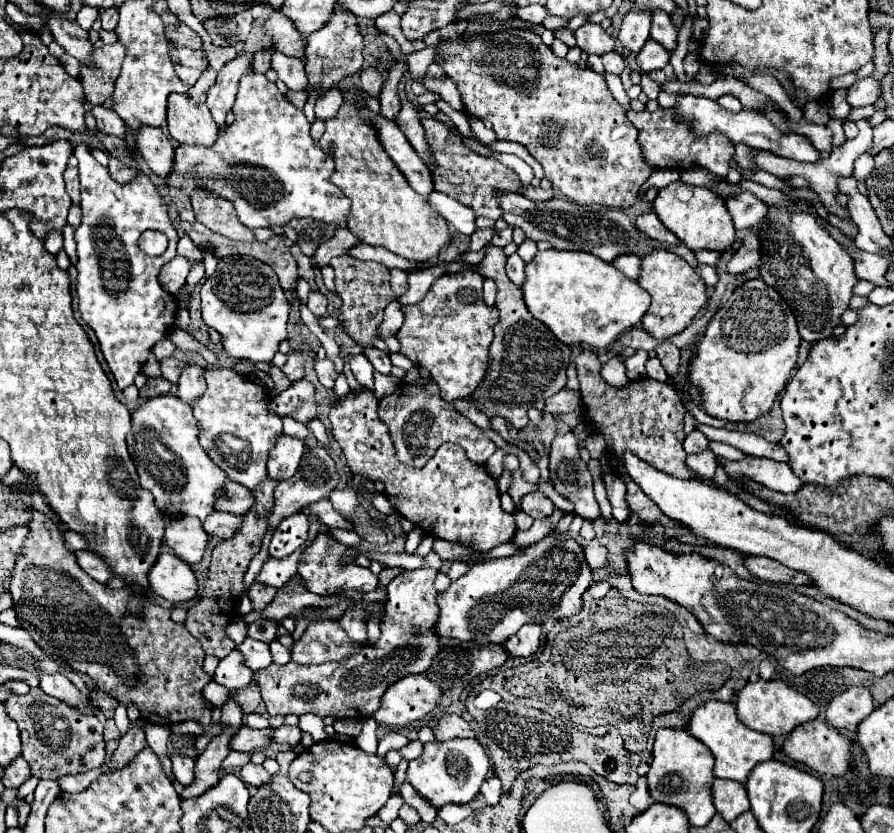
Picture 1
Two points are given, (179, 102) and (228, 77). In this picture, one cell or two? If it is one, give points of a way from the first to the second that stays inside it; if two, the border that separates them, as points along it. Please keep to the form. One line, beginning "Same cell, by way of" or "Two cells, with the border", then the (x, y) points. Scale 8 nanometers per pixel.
Two cells, with the border (218, 73), (216, 83), (206, 93), (206, 103), (219, 128)

